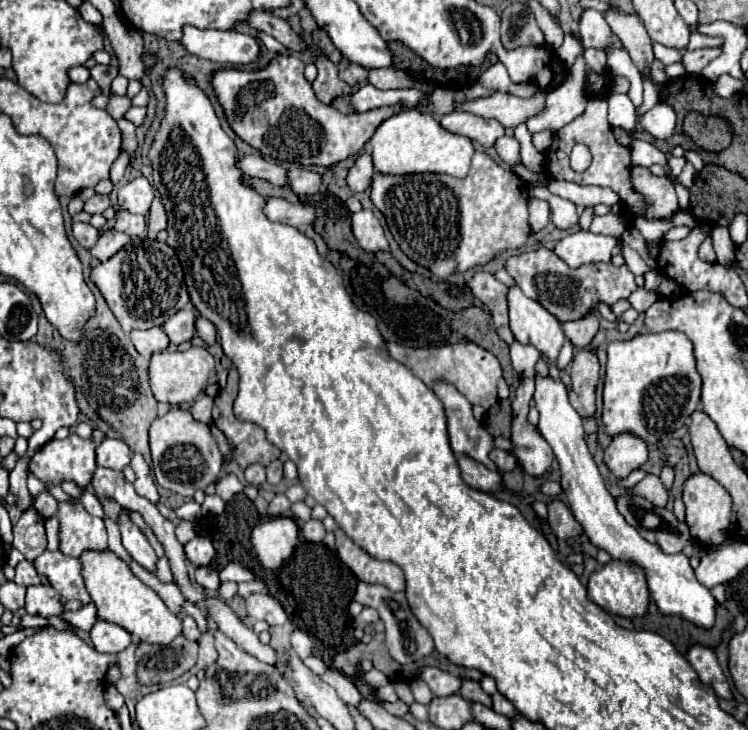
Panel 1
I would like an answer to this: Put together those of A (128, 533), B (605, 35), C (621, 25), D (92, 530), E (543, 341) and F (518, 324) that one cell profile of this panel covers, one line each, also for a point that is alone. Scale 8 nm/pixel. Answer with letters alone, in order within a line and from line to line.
A
B
C
D
E F

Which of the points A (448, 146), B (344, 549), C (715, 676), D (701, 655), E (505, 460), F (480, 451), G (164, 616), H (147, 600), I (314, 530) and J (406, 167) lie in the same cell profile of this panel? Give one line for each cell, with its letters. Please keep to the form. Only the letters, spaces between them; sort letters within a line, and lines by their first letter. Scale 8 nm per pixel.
A J
B
C D
E
F
G H
I

